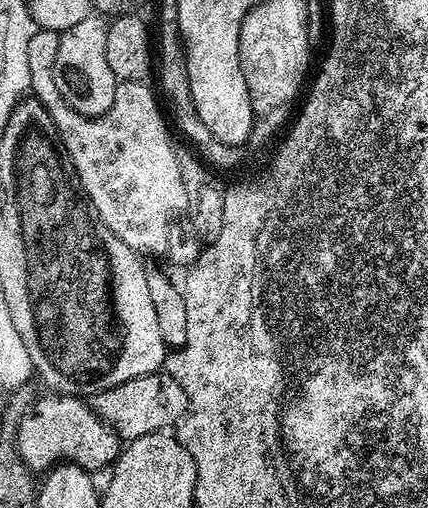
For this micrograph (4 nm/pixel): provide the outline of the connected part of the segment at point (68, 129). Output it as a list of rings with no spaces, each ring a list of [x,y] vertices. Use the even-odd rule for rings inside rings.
[[[37,29],[29,41],[29,77],[30,90],[34,98],[40,99],[55,126],[55,133],[66,158],[69,160],[75,178],[78,179],[83,194],[90,201],[91,207],[129,249],[138,251],[140,256],[162,256],[166,252],[166,241],[171,225],[186,212],[187,194],[185,181],[181,177],[181,165],[177,165],[176,144],[171,143],[167,132],[167,123],[163,120],[163,111],[155,100],[155,95],[146,86],[146,82],[116,82],[113,105],[104,115],[88,117],[77,113],[57,93],[57,85],[51,80],[51,70],[55,64],[55,45],[59,42],[60,32]]]

